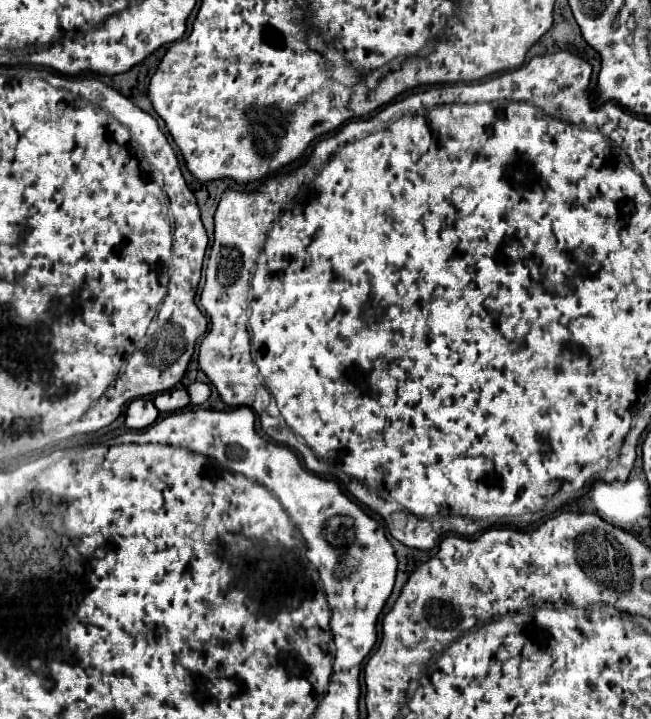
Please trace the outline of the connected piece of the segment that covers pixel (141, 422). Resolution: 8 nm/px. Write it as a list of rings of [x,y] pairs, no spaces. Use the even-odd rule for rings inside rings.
[[[136,399],[128,405],[126,409],[126,427],[128,429],[144,429],[148,425],[152,425],[158,417],[158,409],[154,407],[154,403],[150,399]]]

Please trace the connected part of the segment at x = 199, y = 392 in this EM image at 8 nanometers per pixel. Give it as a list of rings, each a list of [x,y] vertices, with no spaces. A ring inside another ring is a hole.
[[[192,383],[192,385],[188,387],[188,395],[190,395],[190,401],[192,401],[194,405],[200,405],[200,403],[204,403],[204,401],[208,399],[210,387],[208,387],[206,383]]]

